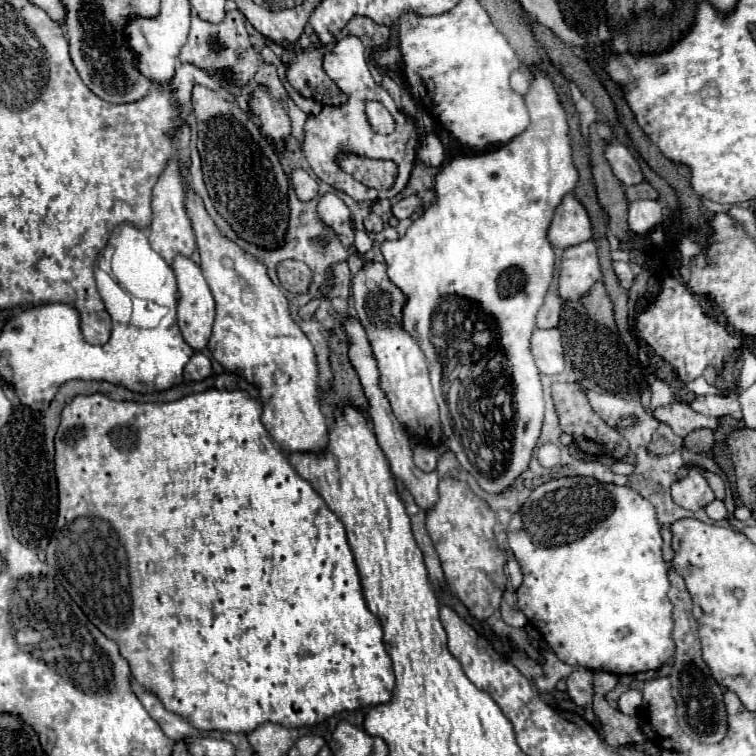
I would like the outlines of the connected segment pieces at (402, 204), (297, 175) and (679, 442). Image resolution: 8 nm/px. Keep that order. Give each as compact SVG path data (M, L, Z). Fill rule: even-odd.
M409 195L409 197L405 197L405 199L401 199L399 203L393 205L393 215L397 219L401 219L401 217L407 219L413 213L417 213L419 209L423 209L423 199L419 195Z
M293 169L291 173L291 183L295 187L295 193L301 201L309 201L309 199L315 199L317 197L317 179L311 177L307 171L303 169Z
M659 423L657 431L653 435L653 441L649 445L651 453L655 453L655 455L667 455L667 453L673 453L673 451L677 451L681 447L683 447L683 437L675 435L669 425Z

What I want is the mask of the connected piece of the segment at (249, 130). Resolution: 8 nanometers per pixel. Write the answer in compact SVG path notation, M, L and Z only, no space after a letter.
M195 85L193 105L193 113L197 117L197 149L203 165L203 179L217 213L231 225L231 229L243 241L255 243L261 249L283 247L289 229L289 179L281 167L275 149L259 133L259 127L251 121L251 117L245 111L241 111L235 103L227 101L221 93L203 85Z

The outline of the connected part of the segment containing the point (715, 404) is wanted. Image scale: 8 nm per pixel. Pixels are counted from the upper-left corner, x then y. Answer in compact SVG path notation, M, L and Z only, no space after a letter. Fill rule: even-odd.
M705 395L705 397L697 397L691 407L697 413L703 415L715 415L715 417L733 417L733 419L741 419L741 407L739 401L733 397L723 397L723 395Z

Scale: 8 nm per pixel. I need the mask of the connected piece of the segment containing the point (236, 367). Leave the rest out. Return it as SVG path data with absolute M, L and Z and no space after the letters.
M189 189L187 193L187 213L191 217L197 245L201 251L201 271L209 283L213 299L217 303L217 315L213 325L213 335L209 339L209 351L215 361L223 365L223 369L245 377L247 381L255 383L261 393L263 415L261 423L269 431L275 445L291 455L291 453L323 453L329 445L329 425L321 411L319 403L319 361L315 347L301 331L301 327L291 319L289 303L285 293L271 283L265 267L255 261L253 255L239 249L233 241L225 239L211 217L207 215L203 201Z

